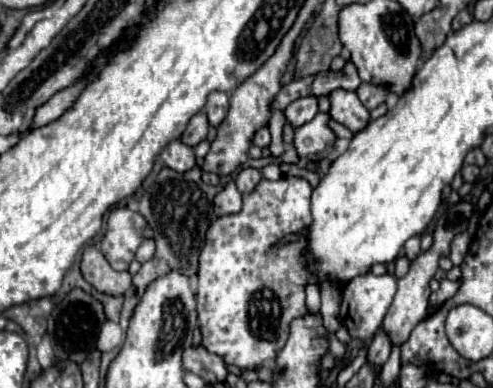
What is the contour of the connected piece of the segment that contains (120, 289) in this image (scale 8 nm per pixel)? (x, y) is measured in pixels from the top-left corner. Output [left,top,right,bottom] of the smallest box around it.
[81,245,131,297]

